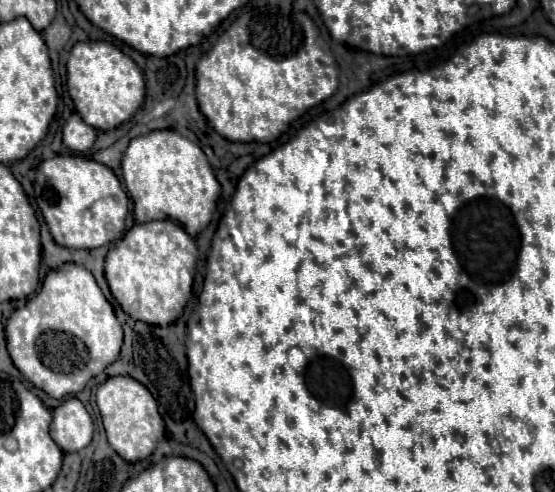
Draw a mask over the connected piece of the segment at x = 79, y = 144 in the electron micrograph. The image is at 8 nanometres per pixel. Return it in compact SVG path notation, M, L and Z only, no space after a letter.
M72 114L62 128L62 144L74 152L88 150L96 140L96 130L88 126L78 114Z

